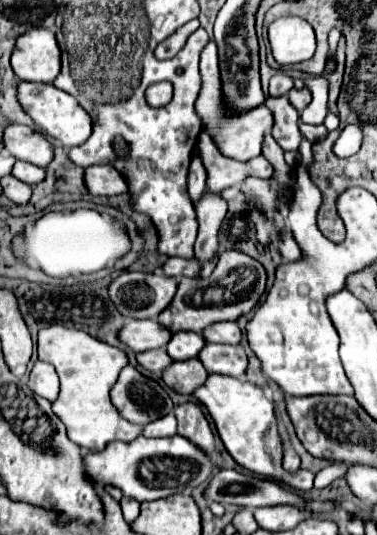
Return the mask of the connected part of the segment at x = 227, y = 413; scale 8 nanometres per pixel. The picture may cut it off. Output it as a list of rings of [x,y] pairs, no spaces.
[[[209,375],[207,383],[201,385],[193,395],[199,403],[203,403],[209,409],[227,451],[241,467],[249,469],[251,473],[289,483],[289,487],[297,487],[297,491],[313,489],[315,473],[307,469],[290,473],[282,468],[283,439],[277,427],[275,405],[263,395],[261,387],[253,383],[243,383],[241,379],[235,379],[235,377]]]

